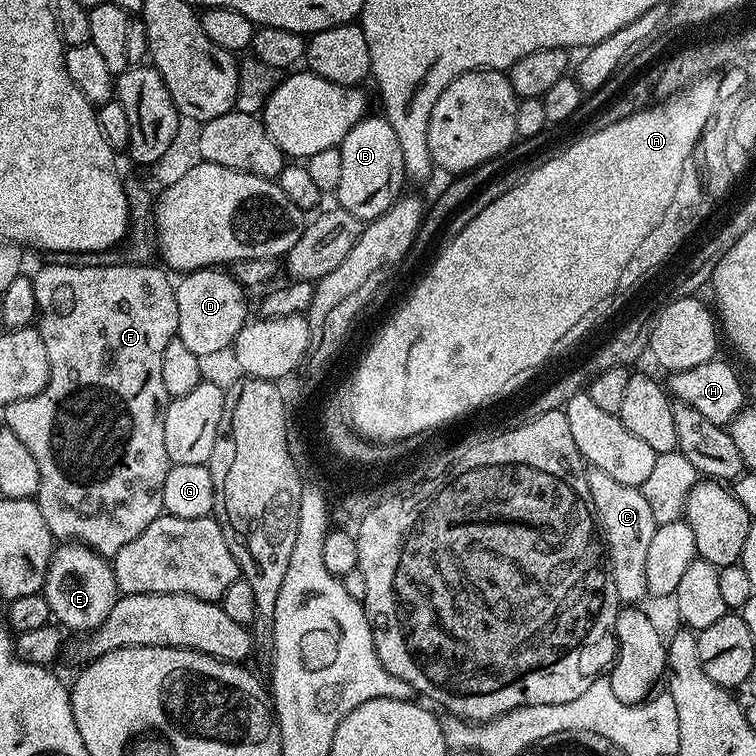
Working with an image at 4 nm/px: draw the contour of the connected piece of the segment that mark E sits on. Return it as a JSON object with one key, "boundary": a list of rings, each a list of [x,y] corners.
{"boundary":[[[64,542],[52,553],[42,595],[46,598],[57,625],[84,632],[80,634],[88,634],[106,622],[106,614],[110,614],[118,598],[118,589],[112,565],[105,557],[99,556],[84,544]]]}

